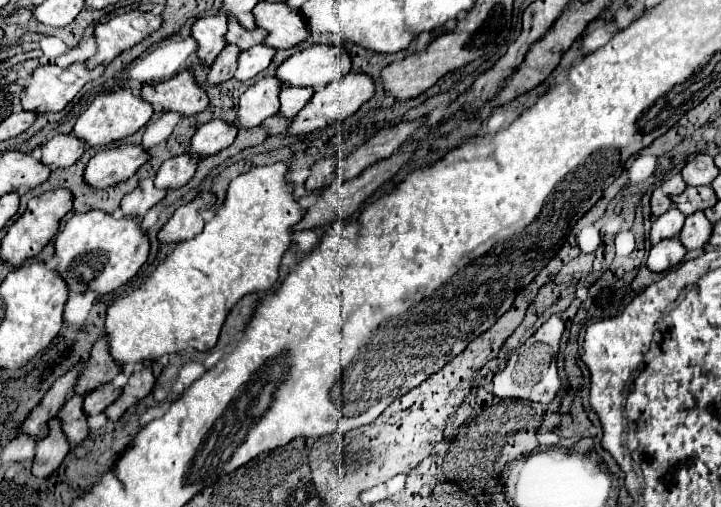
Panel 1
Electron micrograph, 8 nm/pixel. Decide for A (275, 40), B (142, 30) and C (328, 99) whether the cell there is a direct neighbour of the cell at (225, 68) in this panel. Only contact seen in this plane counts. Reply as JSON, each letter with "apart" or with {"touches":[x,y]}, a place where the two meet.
{"A":"apart","B":"apart","C":"apart"}

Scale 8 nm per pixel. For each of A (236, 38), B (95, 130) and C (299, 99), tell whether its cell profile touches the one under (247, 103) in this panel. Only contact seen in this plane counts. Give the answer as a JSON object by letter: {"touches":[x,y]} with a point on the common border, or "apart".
{"A":"apart","B":"apart","C":{"touches":[279,100]}}

